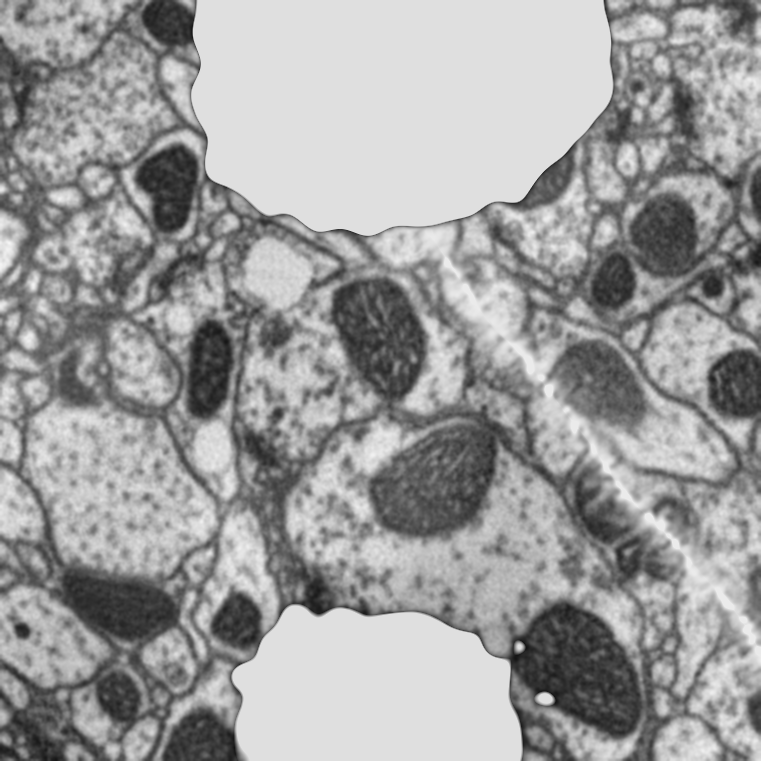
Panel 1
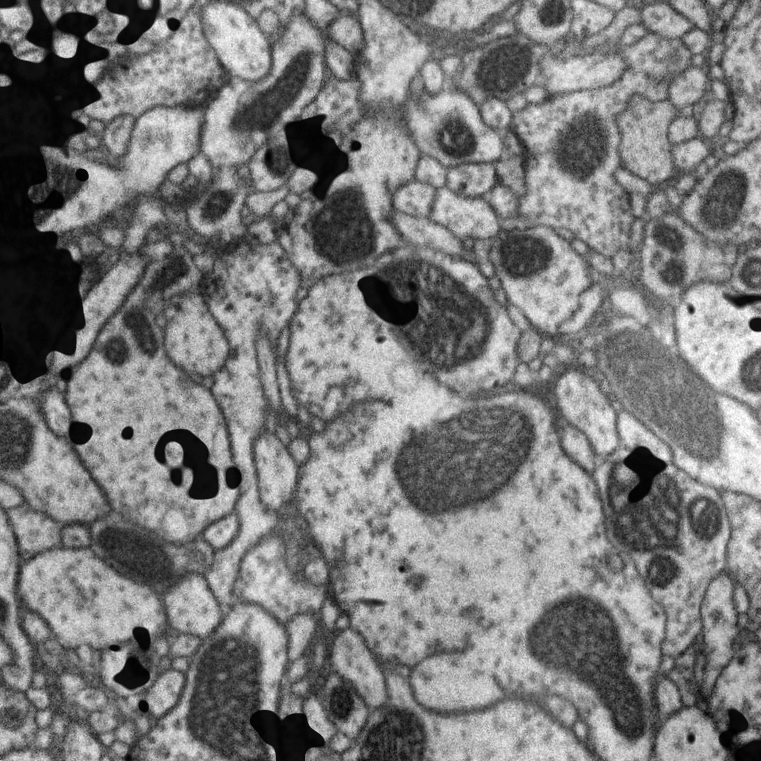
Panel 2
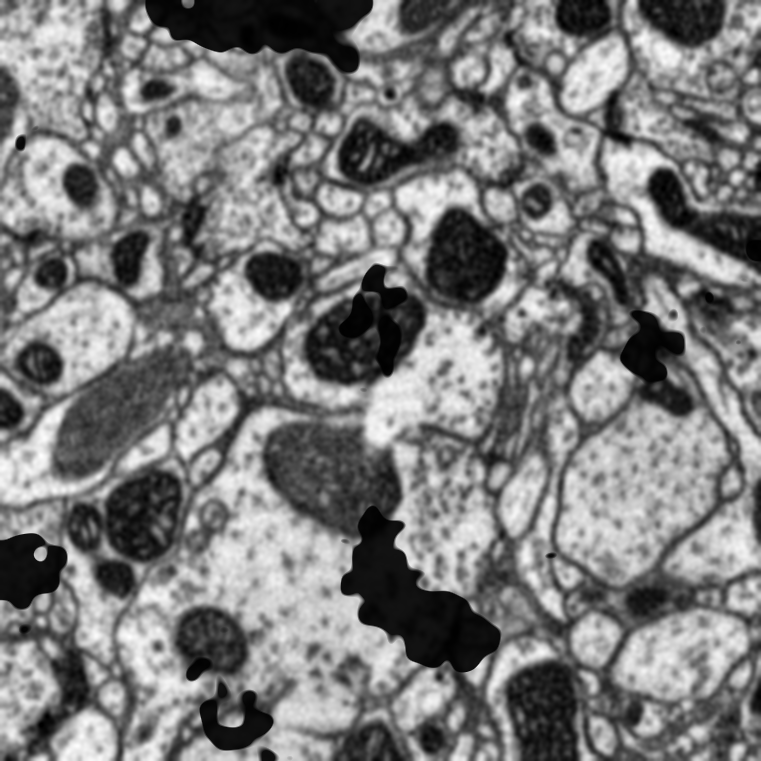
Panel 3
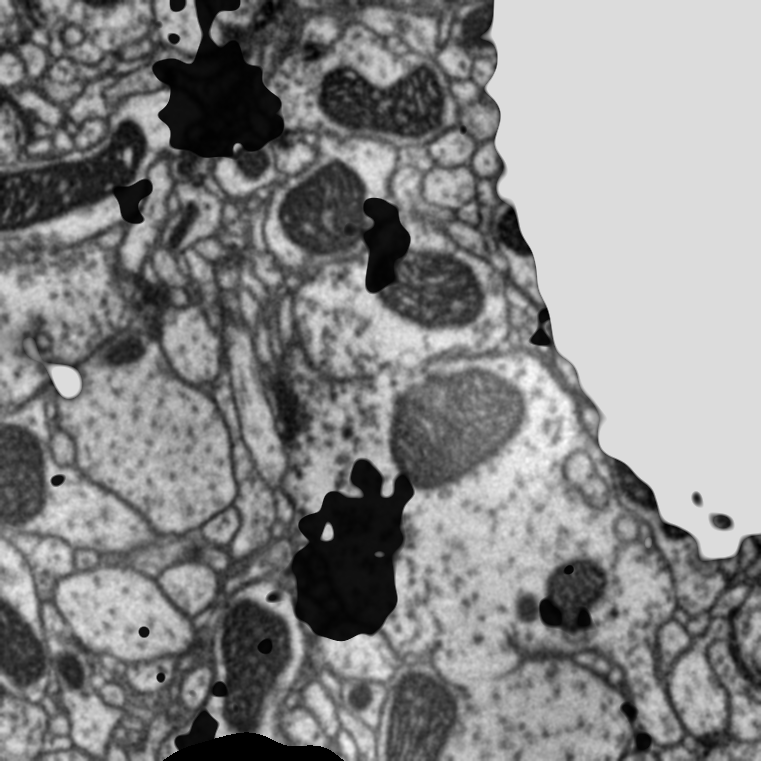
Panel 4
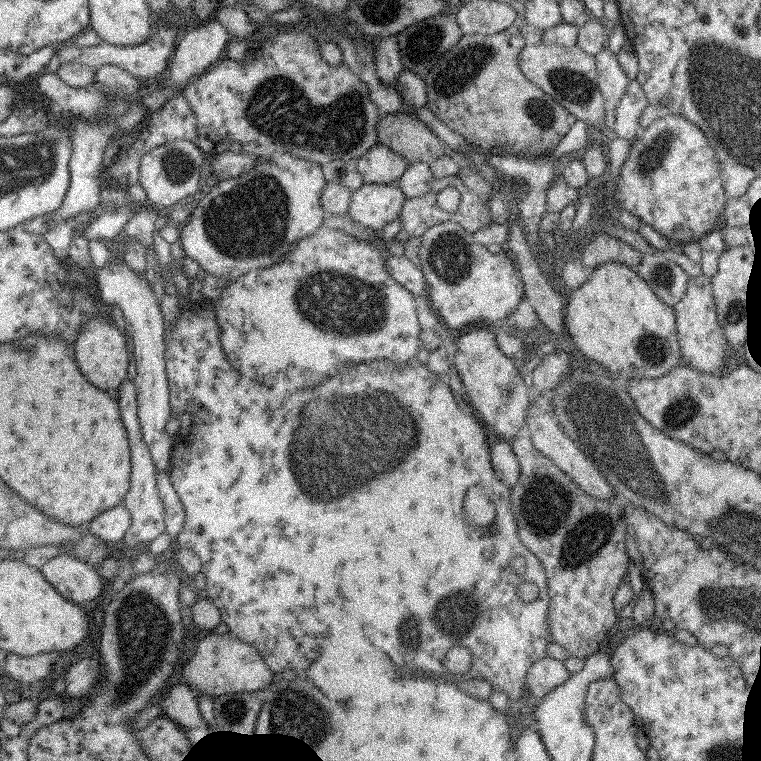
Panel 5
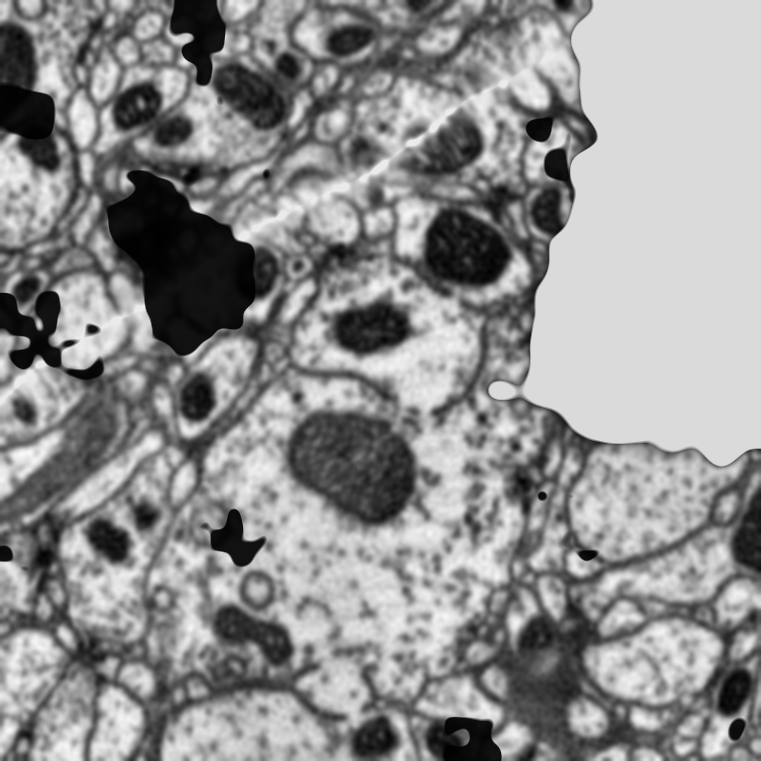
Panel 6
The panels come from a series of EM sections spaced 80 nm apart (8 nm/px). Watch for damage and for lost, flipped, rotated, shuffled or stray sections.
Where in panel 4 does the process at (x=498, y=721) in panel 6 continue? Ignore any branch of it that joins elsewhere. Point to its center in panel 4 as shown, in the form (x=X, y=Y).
(x=353, y=651)

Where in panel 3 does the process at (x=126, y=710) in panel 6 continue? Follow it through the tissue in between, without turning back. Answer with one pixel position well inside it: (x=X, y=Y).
(x=85, y=747)

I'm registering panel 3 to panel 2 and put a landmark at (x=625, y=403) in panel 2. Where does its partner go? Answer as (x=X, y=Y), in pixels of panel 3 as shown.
(x=172, y=413)

